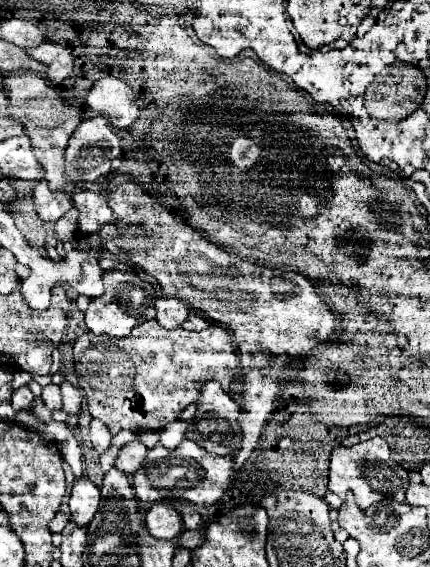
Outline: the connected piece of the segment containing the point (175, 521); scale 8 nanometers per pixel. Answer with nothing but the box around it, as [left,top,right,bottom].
[145,502,183,540]

